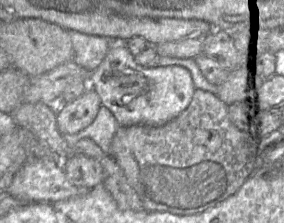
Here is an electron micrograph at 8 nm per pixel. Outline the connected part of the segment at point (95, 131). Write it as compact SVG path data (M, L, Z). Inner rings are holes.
M101 105L94 121L76 134L62 135L65 142L75 144L82 139L91 139L107 155L110 155L111 143L118 128L121 127L112 112Z

